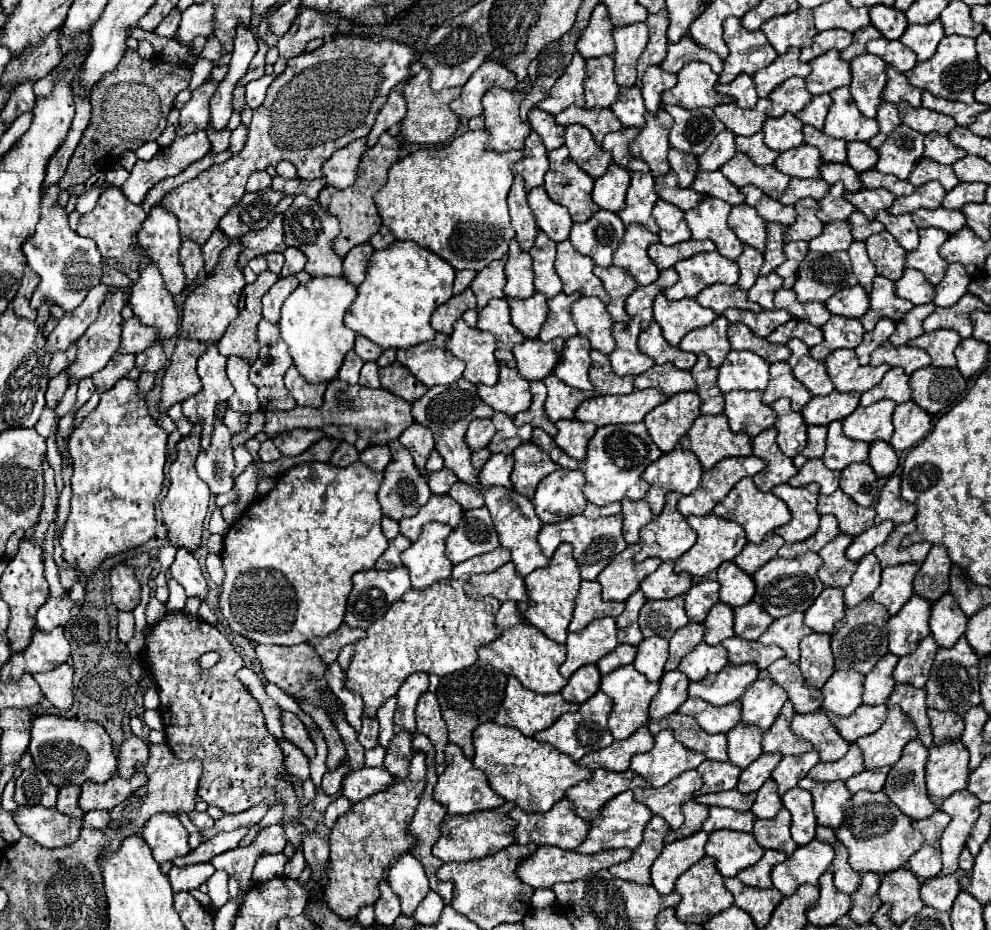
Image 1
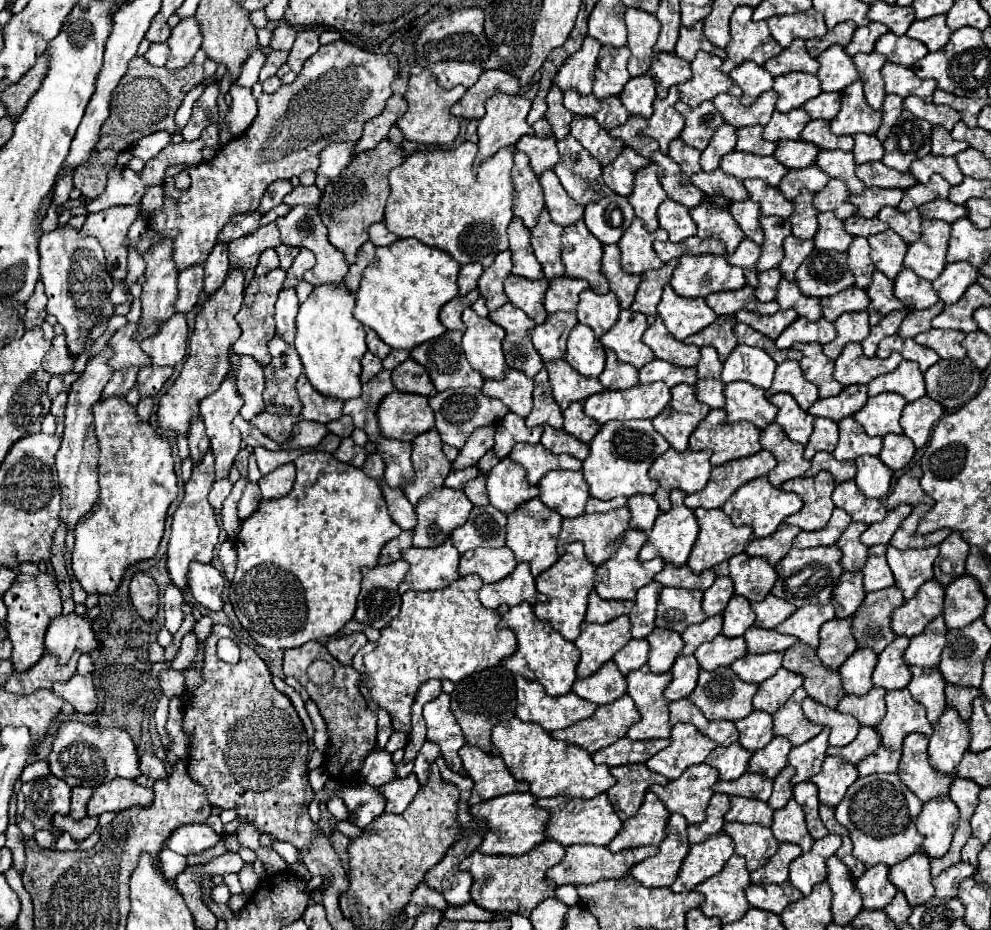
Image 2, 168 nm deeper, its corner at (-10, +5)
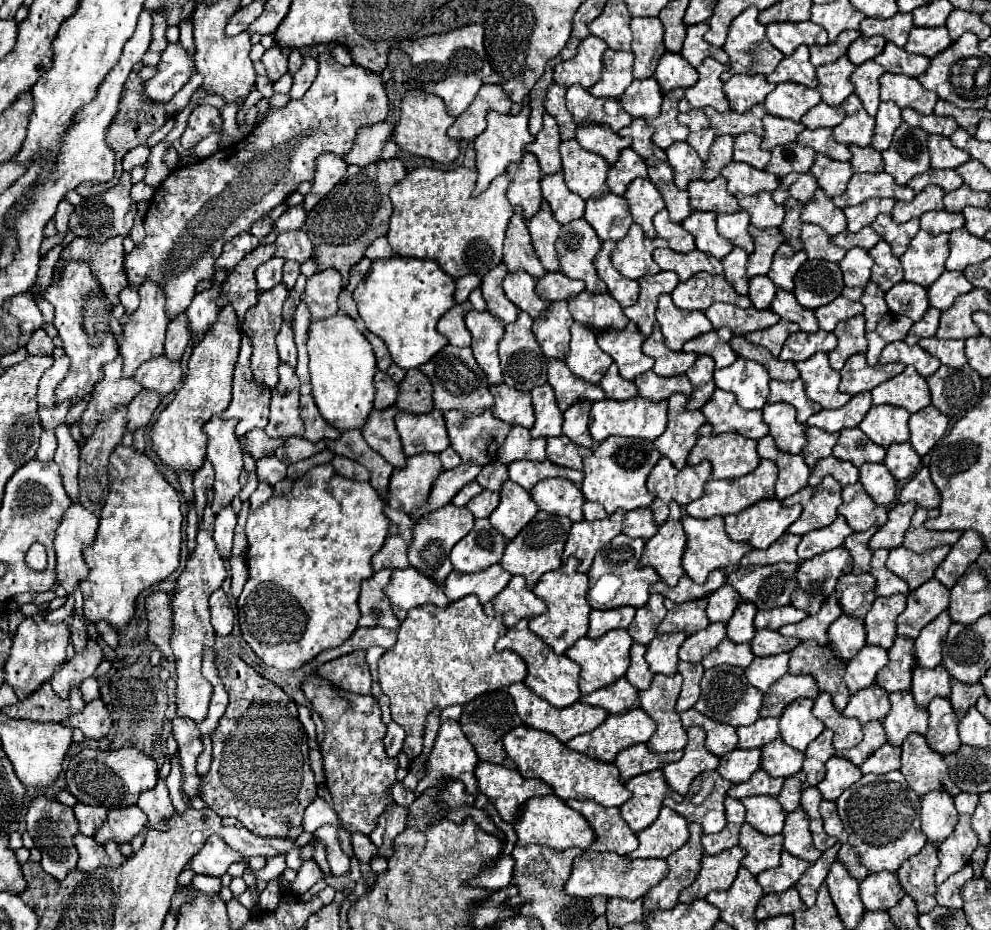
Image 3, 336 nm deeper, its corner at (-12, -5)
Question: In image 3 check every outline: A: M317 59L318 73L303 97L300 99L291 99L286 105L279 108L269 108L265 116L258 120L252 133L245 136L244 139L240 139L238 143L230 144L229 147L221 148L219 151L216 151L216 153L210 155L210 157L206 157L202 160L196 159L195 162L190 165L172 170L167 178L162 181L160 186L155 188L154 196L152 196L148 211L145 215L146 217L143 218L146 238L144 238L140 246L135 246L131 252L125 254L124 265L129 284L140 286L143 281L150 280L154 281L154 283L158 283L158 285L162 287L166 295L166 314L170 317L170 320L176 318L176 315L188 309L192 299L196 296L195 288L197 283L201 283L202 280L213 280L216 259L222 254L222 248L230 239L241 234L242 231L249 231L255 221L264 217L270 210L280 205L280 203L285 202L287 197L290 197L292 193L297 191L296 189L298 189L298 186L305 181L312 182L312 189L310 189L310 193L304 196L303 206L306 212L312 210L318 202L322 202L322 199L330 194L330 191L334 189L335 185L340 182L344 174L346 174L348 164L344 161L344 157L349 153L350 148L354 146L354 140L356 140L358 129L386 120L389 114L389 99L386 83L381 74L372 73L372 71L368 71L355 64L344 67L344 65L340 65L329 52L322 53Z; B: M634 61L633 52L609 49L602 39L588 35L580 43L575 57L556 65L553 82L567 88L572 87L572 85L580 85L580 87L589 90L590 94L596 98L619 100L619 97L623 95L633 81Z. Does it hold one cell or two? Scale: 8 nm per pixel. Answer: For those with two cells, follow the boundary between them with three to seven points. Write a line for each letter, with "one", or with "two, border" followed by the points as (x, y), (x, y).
A: two, border (343, 157), (331, 151), (324, 152), (315, 161), (312, 181)
B: two, border (608, 49), (602, 55), (600, 76), (588, 89)

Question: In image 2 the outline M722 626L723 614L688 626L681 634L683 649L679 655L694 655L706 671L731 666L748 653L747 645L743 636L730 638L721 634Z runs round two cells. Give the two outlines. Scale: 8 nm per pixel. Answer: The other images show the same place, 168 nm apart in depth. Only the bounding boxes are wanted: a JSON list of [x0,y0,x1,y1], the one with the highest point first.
[[679,614,723,655],[693,634,748,671]]

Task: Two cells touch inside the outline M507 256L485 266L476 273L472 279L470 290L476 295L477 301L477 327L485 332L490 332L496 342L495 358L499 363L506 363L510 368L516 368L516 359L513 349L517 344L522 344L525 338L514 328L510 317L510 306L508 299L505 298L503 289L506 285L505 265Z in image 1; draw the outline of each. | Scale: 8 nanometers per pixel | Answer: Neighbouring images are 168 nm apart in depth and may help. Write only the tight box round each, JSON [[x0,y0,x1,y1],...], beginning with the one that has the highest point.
[[470,256,507,309],[477,299,525,368]]

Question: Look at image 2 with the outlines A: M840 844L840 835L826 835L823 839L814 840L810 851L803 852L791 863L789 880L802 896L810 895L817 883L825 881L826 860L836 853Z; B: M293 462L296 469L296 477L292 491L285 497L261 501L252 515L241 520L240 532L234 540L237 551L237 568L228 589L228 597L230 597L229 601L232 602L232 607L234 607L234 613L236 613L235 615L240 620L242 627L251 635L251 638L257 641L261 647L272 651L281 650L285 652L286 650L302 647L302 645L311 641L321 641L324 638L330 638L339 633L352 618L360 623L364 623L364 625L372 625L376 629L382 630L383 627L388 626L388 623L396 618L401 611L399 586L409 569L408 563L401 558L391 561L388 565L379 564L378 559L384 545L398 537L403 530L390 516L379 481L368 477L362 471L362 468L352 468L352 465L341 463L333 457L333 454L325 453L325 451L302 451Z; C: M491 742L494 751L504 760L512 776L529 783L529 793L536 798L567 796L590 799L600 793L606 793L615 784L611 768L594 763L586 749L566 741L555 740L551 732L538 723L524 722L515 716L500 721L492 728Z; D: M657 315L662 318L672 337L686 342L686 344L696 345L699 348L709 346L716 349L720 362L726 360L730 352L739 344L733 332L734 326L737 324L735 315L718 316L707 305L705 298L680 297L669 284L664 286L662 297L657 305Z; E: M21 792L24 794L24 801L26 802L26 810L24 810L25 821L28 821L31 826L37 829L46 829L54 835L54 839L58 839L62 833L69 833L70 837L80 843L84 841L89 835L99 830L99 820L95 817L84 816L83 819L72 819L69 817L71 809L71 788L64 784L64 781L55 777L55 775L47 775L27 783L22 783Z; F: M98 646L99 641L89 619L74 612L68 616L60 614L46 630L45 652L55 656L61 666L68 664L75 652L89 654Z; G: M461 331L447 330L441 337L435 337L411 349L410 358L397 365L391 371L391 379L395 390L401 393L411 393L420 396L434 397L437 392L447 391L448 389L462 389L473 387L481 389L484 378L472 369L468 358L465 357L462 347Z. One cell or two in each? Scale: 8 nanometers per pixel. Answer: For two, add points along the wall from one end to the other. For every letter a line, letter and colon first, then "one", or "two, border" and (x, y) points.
A: one
B: two, border (378, 564), (364, 567), (360, 571), (360, 589), (353, 617)
C: one
D: two, border (719, 316), (710, 324), (691, 334), (685, 341)
E: two, border (68, 816), (58, 813), (52, 819), (54, 825), (65, 831)
F: one
G: two, border (410, 358), (413, 358), (425, 368), (433, 387), (437, 391)

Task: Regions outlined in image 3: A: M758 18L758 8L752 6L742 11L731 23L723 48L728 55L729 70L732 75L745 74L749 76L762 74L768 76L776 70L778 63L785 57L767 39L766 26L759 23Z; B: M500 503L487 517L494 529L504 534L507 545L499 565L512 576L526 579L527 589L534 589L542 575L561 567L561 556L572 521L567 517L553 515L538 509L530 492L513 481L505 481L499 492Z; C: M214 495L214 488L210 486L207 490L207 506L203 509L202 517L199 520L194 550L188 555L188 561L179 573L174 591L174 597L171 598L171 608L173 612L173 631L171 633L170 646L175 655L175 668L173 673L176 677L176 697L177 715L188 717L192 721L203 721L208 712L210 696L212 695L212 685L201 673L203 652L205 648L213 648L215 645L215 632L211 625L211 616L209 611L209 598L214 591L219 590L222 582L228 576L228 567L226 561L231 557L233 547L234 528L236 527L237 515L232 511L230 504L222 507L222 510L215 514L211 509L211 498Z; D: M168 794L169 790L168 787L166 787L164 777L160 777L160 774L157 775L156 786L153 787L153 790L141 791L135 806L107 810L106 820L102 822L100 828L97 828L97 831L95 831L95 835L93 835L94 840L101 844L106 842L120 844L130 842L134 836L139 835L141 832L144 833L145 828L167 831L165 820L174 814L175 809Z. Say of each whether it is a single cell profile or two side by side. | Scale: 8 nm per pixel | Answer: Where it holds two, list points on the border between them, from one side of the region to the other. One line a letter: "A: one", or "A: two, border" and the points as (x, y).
A: one
B: two, border (539, 510), (523, 527), (507, 542)
C: two, border (215, 514), (212, 537), (218, 553), (225, 561)
D: two, border (135, 806), (145, 815), (147, 827)

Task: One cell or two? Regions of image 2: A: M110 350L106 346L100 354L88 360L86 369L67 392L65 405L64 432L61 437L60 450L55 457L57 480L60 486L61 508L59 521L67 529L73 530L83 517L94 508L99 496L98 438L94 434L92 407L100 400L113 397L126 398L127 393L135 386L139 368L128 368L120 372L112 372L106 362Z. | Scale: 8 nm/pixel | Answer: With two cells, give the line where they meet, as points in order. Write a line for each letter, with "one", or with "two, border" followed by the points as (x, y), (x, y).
A: two, border (113, 372), (103, 387), (101, 399)

